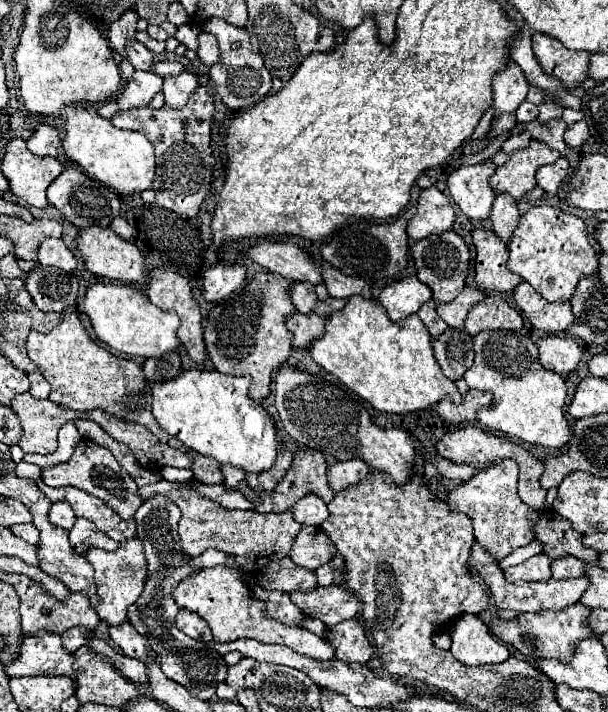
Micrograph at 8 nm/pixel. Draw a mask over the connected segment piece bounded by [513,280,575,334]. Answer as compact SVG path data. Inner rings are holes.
M523 280L515 286L513 300L535 328L549 334L565 332L575 320L569 302L547 302L545 298L539 298L539 294L535 294L535 290Z

